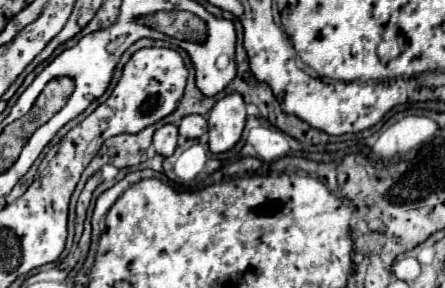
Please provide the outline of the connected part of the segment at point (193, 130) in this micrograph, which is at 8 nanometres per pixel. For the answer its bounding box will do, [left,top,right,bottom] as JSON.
[179,115,207,139]

